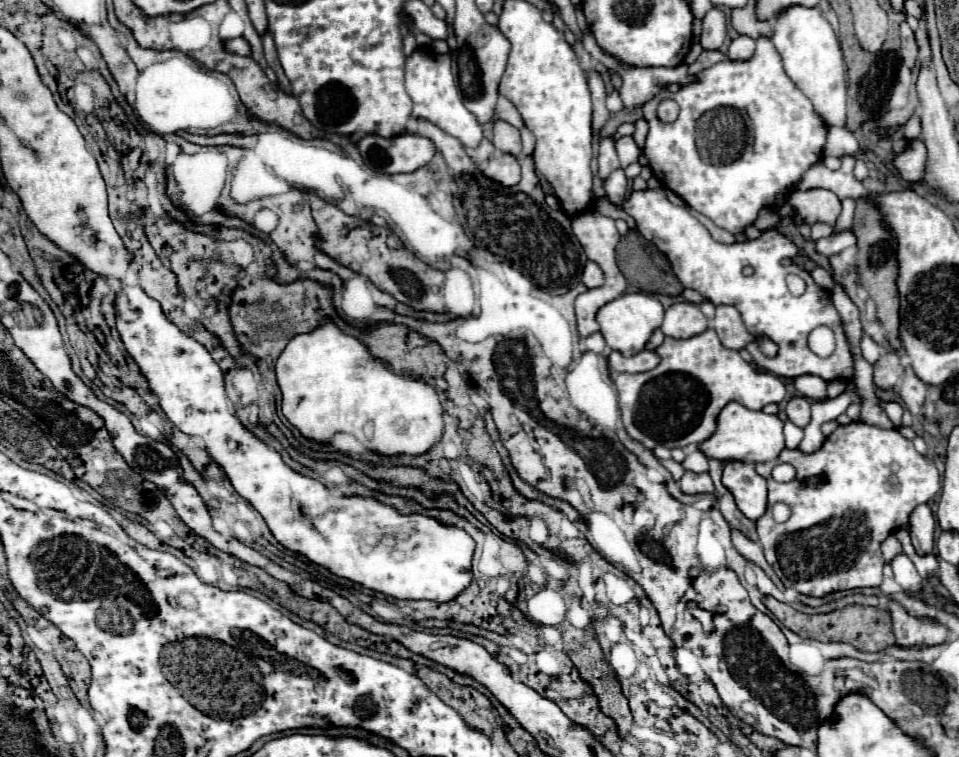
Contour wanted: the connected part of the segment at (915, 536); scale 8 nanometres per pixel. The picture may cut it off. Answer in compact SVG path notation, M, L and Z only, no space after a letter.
M918 505L910 515L910 537L918 555L934 551L934 515L928 505Z

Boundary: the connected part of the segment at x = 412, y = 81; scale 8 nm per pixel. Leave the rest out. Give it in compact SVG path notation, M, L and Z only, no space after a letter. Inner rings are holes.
M414 51L406 59L406 91L414 103L412 117L424 117L448 135L456 137L464 147L478 147L482 141L482 125L476 121L476 117L464 107L458 87L454 83L452 71L450 71L450 55L436 55L436 53L424 53Z

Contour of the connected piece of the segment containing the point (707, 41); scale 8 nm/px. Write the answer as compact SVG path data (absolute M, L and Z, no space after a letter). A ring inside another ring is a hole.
M710 9L704 15L704 29L700 35L702 49L720 49L726 39L726 19L720 9Z

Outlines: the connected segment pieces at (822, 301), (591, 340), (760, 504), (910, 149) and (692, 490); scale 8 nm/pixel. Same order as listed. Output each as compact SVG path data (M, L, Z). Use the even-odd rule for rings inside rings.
M660 189L632 191L630 199L624 201L624 211L634 217L638 231L668 257L672 271L684 287L700 291L714 305L734 305L740 311L750 335L768 337L778 345L778 353L774 357L766 357L760 351L758 341L750 341L746 345L760 369L788 379L800 377L804 373L818 375L824 381L852 377L852 353L830 295L812 281L808 271L796 265L782 265L782 259L792 259L796 255L796 245L790 239L776 231L764 231L754 241L734 245L716 243L708 229L696 217L692 217L688 209L672 205ZM742 267L752 267L754 275L744 275ZM790 273L796 273L806 281L806 291L800 297L794 297L786 287L786 275ZM818 325L830 327L836 335L836 349L826 359L814 355L806 343L810 331Z
M594 333L594 335L590 335L590 337L586 337L586 339L582 341L582 347L584 347L584 351L602 353L604 347L606 347L606 341L604 341L602 333Z
M730 461L722 471L722 485L734 495L738 509L752 521L766 511L766 481L754 471L754 465Z
M914 139L908 143L908 147L894 155L892 165L900 173L900 177L908 183L918 183L924 179L924 165L926 165L926 147L922 141Z
M686 471L682 475L682 479L678 481L678 487L682 493L690 493L690 495L698 495L698 493L714 493L714 485L708 473L690 473Z

